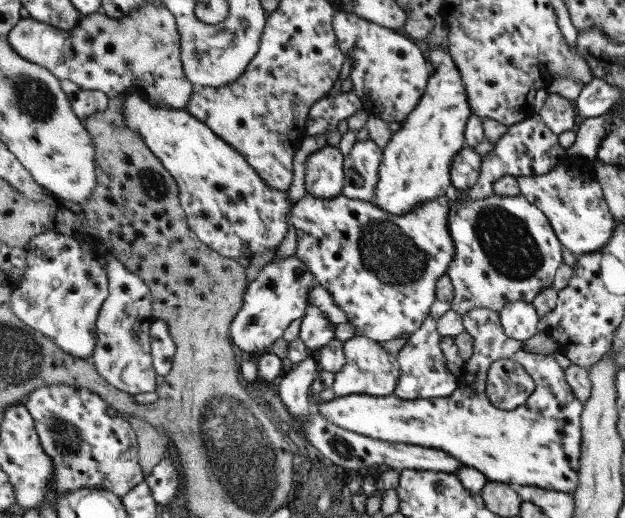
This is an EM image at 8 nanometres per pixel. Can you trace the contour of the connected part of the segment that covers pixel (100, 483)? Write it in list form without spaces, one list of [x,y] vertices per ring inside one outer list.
[[[54,384],[38,387],[23,399],[25,407],[34,419],[36,433],[42,450],[53,462],[53,490],[57,494],[71,492],[80,488],[104,489],[123,497],[137,484],[145,482],[142,467],[139,463],[139,448],[135,432],[129,423],[128,416],[112,408],[104,397],[88,389]]]

